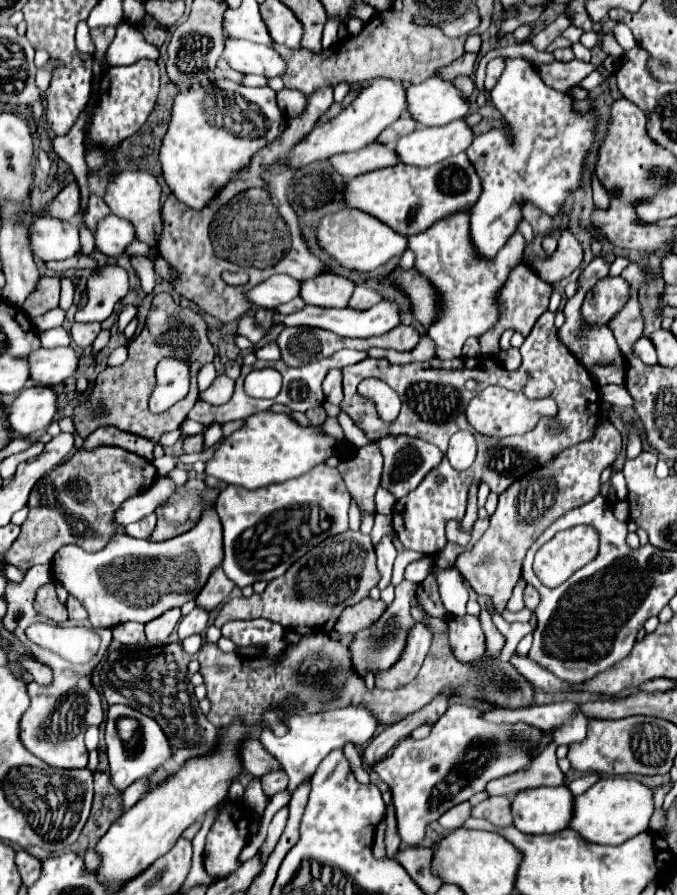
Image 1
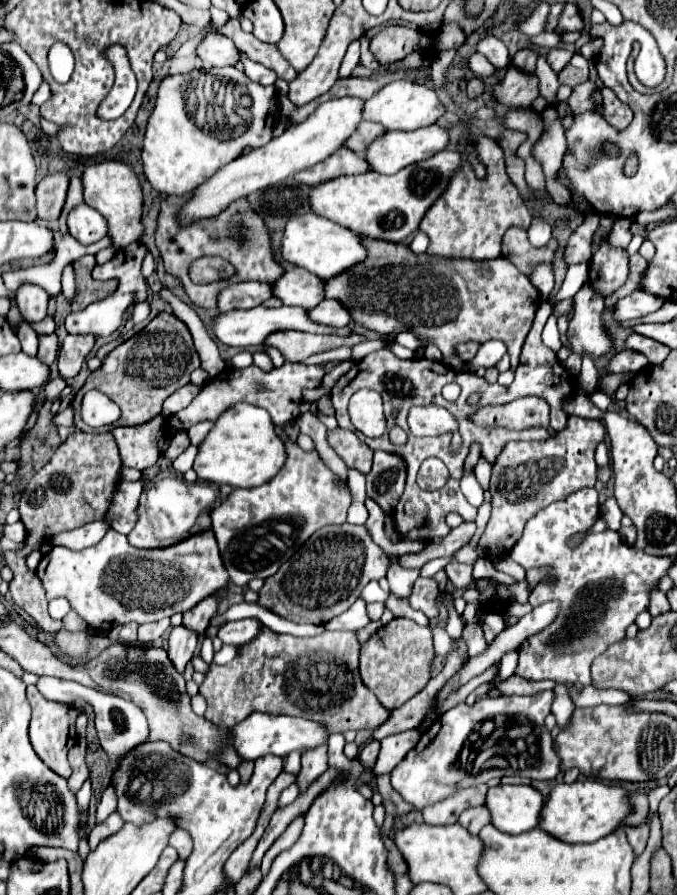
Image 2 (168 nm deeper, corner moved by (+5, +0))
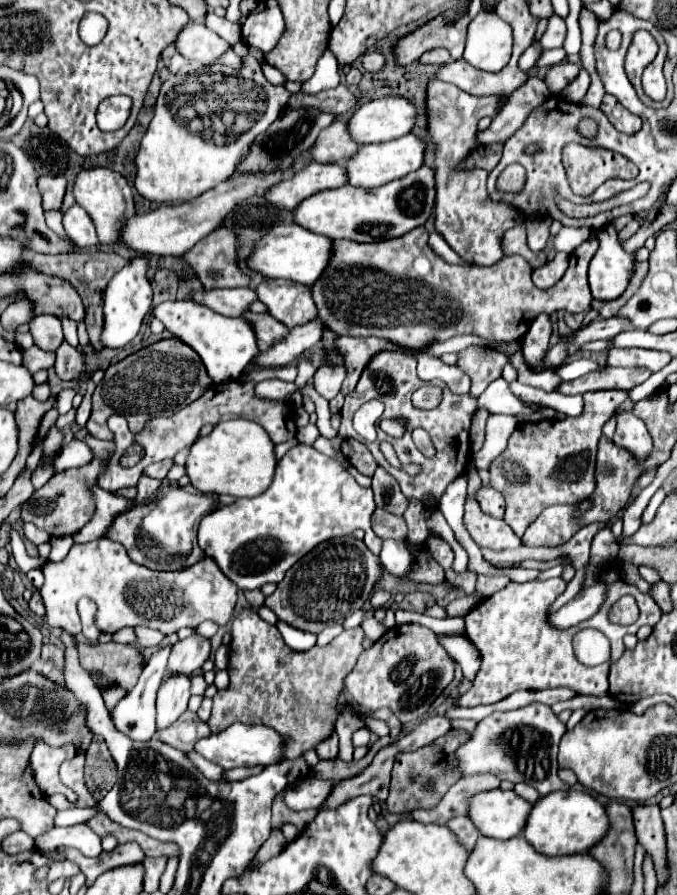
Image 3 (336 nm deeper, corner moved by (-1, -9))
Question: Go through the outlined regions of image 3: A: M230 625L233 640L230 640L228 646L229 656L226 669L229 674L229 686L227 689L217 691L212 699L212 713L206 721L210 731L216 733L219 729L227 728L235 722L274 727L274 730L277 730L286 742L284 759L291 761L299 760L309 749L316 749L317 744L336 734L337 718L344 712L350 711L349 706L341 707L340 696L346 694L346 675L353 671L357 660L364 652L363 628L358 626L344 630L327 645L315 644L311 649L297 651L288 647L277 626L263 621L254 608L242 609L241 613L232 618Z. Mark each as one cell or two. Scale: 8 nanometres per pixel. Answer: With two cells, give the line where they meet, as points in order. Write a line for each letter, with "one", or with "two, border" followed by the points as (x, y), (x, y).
A: one

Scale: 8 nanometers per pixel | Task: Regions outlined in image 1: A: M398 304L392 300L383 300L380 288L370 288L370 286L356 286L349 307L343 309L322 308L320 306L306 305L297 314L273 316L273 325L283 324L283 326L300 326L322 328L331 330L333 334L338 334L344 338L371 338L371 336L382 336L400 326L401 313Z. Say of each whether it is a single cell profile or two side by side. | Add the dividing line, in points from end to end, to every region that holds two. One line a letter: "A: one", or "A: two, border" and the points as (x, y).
A: two, border (382, 300), (366, 309), (349, 307)

